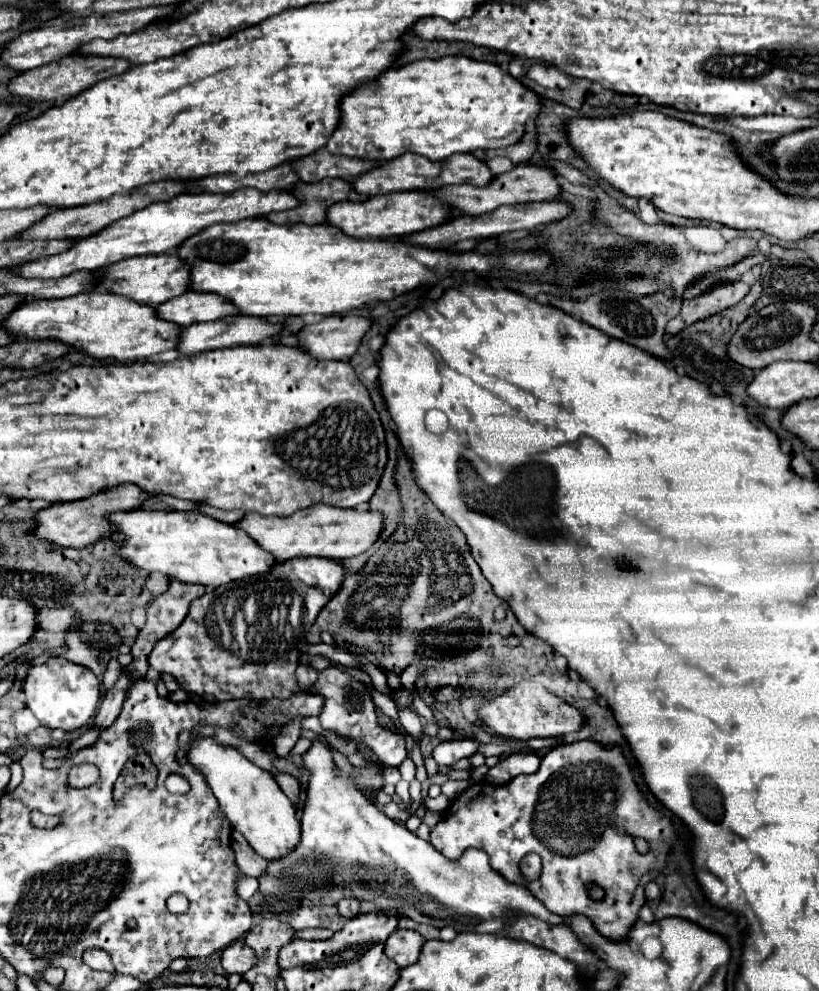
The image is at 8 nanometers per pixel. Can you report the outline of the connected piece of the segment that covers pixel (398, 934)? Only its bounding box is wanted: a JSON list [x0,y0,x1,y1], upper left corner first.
[385,930,425,968]

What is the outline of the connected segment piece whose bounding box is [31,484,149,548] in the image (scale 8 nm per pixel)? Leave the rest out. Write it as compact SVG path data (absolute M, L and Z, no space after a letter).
M121 484L115 488L107 488L103 492L97 492L95 496L89 496L87 500L73 500L73 502L61 502L61 504L51 504L35 514L35 528L33 536L39 540L53 542L63 548L85 548L87 544L95 542L101 536L109 536L113 530L105 516L109 512L117 510L135 510L141 506L141 502L149 498L143 490L135 488L135 484Z

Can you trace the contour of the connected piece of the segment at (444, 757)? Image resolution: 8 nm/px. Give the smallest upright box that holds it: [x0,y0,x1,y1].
[433,738,477,764]

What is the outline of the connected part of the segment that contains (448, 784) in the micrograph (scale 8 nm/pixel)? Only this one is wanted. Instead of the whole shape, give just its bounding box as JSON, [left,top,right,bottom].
[441,780,469,799]

